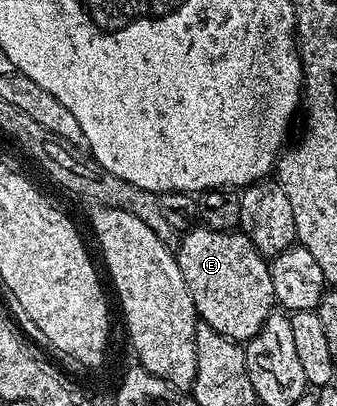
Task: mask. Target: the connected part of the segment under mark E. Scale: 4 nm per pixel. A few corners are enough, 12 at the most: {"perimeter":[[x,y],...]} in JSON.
{"perimeter":[[198,225],[175,251],[197,316],[233,342],[275,310],[267,258]]}

